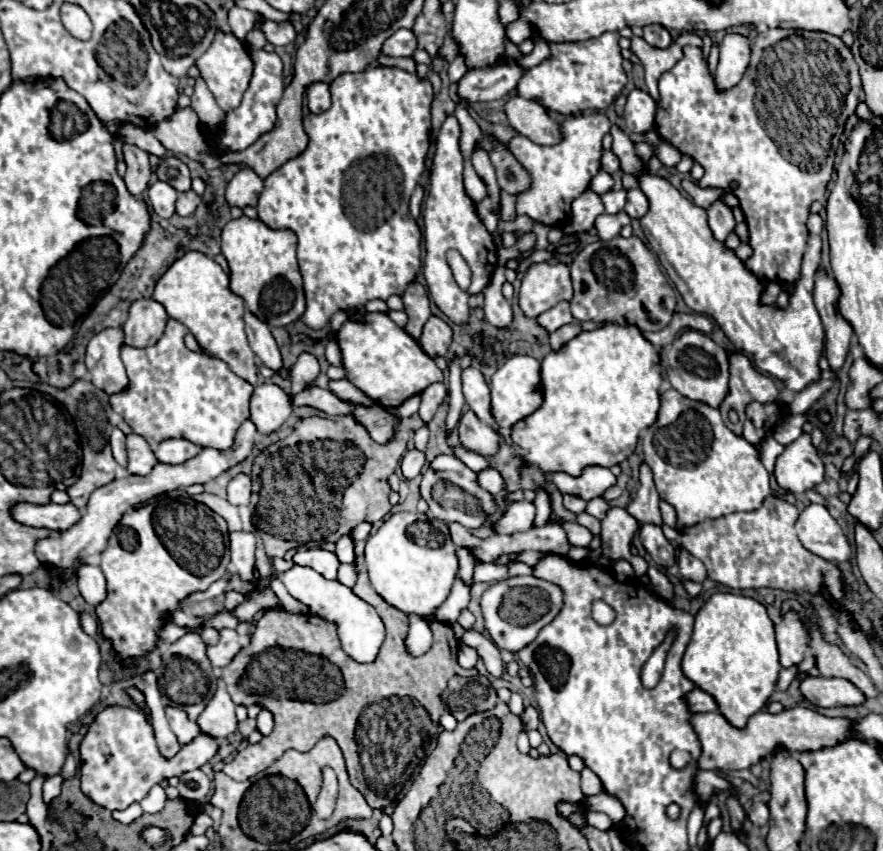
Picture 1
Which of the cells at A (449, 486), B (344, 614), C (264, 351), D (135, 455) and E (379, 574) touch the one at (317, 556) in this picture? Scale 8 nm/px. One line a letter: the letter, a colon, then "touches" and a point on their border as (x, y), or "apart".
A: apart
B: touches (315, 571)
C: apart
D: apart
E: apart

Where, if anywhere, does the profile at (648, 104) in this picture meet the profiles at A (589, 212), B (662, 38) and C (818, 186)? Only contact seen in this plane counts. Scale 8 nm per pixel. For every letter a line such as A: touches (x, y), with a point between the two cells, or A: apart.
A: apart
B: apart
C: touches (654, 113)

